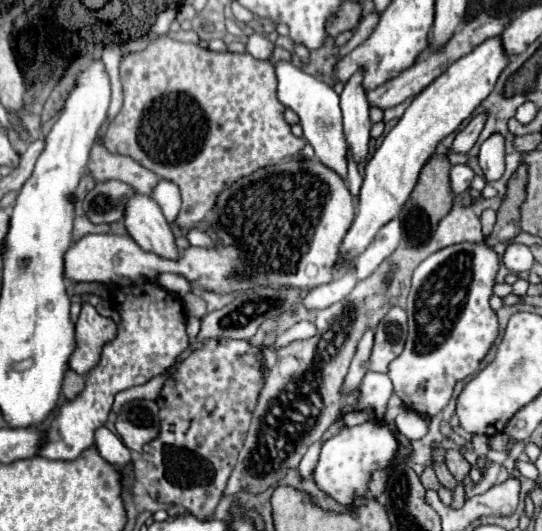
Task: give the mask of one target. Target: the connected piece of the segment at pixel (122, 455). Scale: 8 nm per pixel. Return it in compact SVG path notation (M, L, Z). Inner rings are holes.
M102 426L102 428L98 428L98 430L94 432L94 444L96 444L98 454L100 454L106 462L110 462L110 464L114 464L114 466L124 466L124 464L130 462L130 452L128 452L128 448L124 448L122 440L120 440L116 434L112 434L108 428Z

